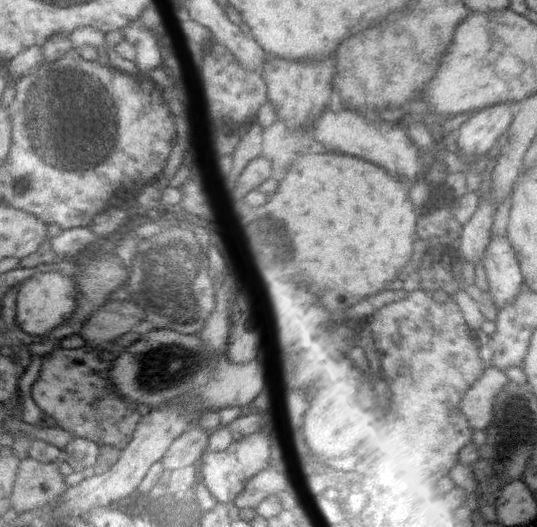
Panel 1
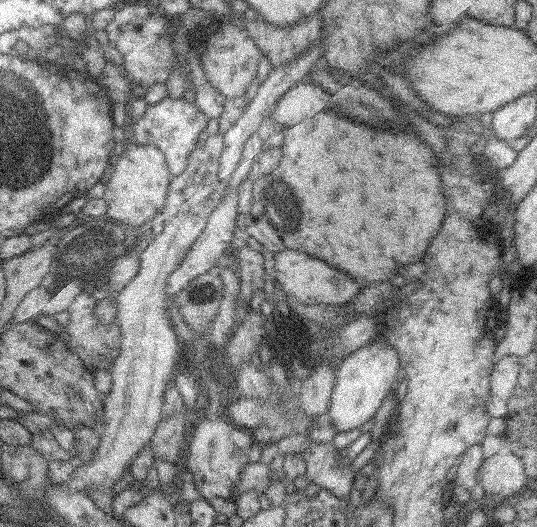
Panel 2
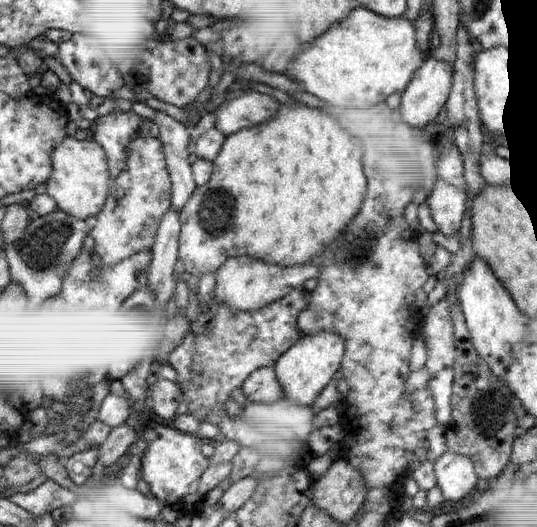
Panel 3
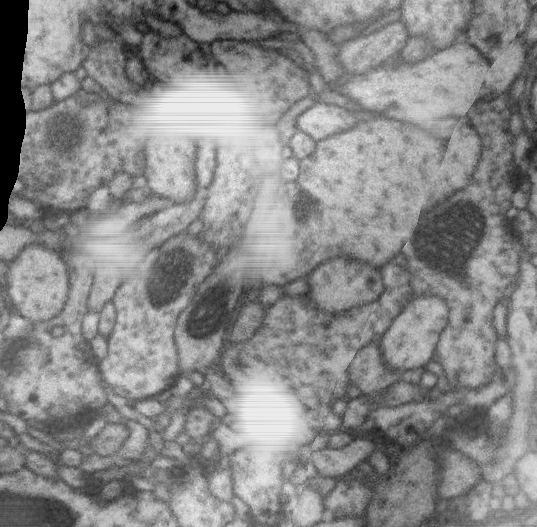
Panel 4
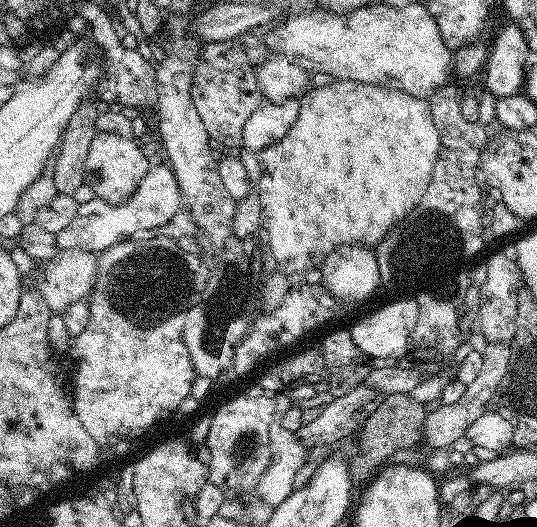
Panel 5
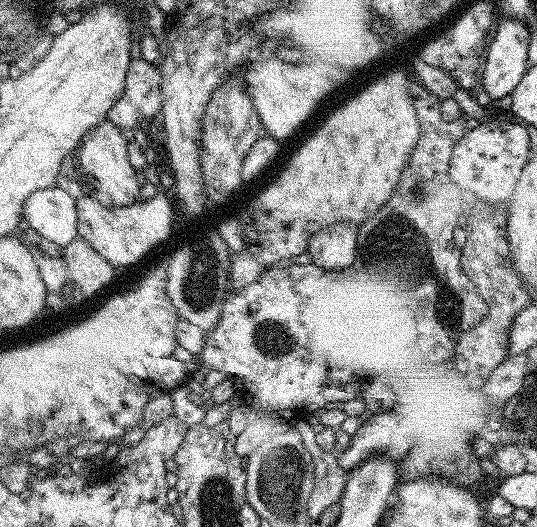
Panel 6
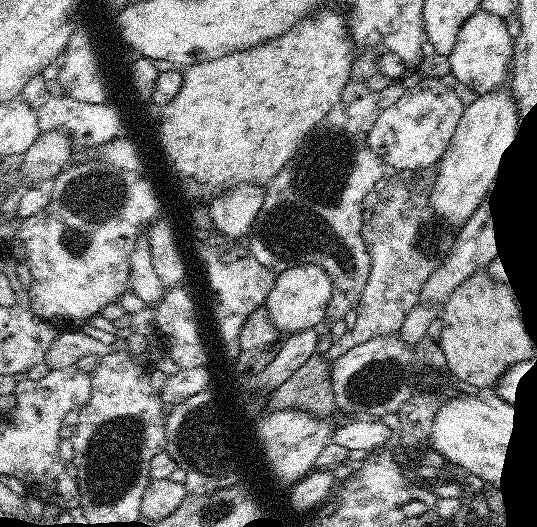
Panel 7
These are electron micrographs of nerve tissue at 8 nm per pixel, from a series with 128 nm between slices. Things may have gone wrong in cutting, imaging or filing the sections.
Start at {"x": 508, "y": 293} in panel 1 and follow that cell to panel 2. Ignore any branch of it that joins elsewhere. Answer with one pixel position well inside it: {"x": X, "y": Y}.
{"x": 530, "y": 213}

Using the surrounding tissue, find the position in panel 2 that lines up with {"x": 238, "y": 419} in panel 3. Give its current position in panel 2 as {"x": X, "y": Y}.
{"x": 297, "y": 424}

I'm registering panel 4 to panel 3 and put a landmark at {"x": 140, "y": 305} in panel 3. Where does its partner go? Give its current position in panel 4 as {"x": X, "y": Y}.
{"x": 207, "y": 313}

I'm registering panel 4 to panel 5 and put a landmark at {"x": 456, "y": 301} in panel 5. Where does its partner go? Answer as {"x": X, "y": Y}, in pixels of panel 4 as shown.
{"x": 486, "y": 303}

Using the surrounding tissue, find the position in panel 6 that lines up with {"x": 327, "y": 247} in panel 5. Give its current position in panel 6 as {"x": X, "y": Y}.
{"x": 306, "y": 242}

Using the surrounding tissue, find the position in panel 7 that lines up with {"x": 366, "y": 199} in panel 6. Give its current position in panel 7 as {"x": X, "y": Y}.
{"x": 270, "y": 175}

